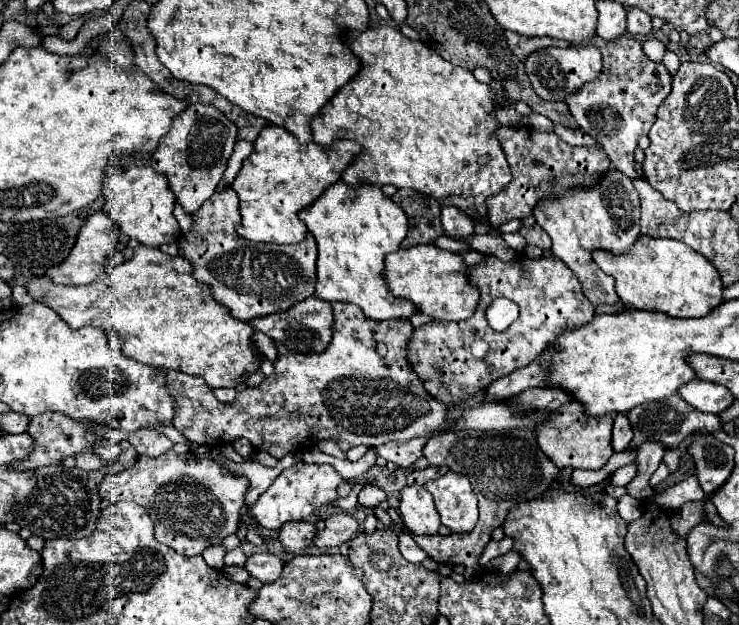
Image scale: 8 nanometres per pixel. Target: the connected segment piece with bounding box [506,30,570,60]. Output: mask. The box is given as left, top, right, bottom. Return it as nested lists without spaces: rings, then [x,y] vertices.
[[[506,30],[506,42],[508,42],[508,48],[512,50],[512,54],[520,60],[524,60],[528,54],[538,52],[548,46],[560,46],[560,48],[570,46],[568,42],[558,42],[556,38],[528,38],[528,36],[520,36],[516,32],[510,32],[510,30]]]

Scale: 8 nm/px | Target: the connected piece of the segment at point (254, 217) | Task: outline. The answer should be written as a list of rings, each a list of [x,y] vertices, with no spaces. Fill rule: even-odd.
[[[274,124],[266,126],[266,130],[262,130],[262,134],[256,138],[252,154],[242,162],[242,168],[232,182],[232,188],[240,198],[242,214],[242,226],[238,228],[238,234],[252,242],[302,242],[308,228],[298,218],[298,212],[316,202],[326,192],[326,186],[340,180],[342,172],[348,168],[348,144],[352,142],[340,140],[330,148],[314,142],[310,142],[310,146],[302,146],[286,128]]]

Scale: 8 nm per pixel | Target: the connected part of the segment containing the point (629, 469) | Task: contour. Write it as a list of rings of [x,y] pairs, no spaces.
[[[628,464],[628,466],[622,466],[614,472],[612,476],[612,484],[614,486],[628,486],[630,480],[638,474],[638,466],[636,464]]]

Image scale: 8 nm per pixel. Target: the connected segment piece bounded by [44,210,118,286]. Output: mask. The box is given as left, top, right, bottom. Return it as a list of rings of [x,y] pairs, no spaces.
[[[100,210],[96,214],[92,214],[80,228],[78,238],[74,242],[74,248],[70,250],[70,256],[60,264],[54,266],[50,270],[46,270],[46,278],[50,278],[54,284],[66,284],[66,286],[84,286],[94,282],[96,278],[100,278],[100,274],[104,274],[106,270],[106,260],[110,256],[110,252],[116,248],[118,244],[118,232],[114,230],[114,222],[110,222],[110,218],[106,218],[106,210]]]

